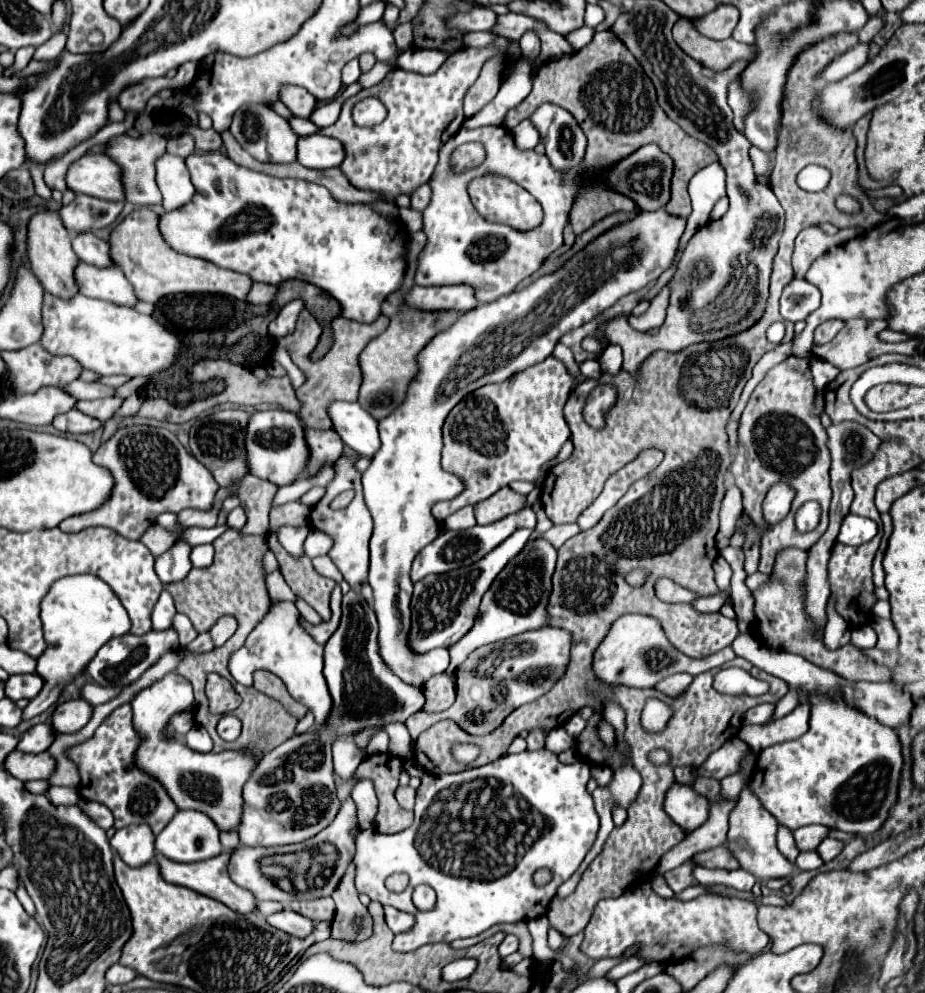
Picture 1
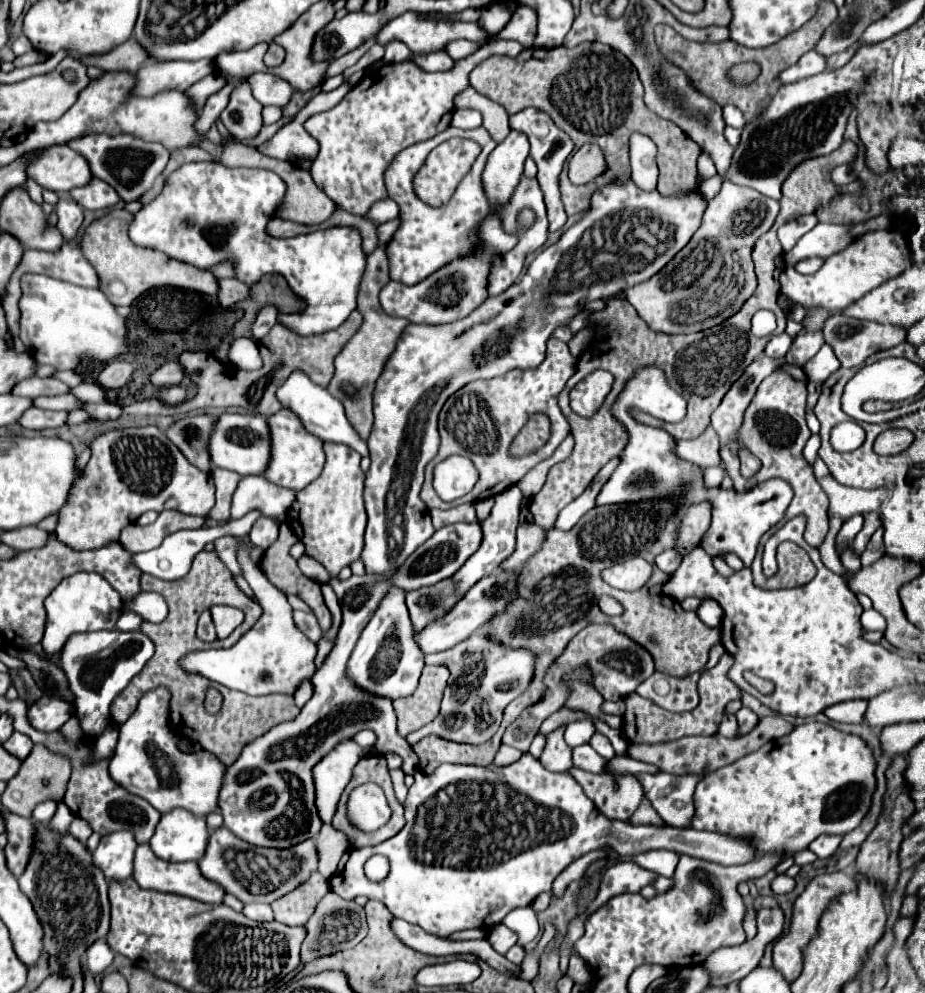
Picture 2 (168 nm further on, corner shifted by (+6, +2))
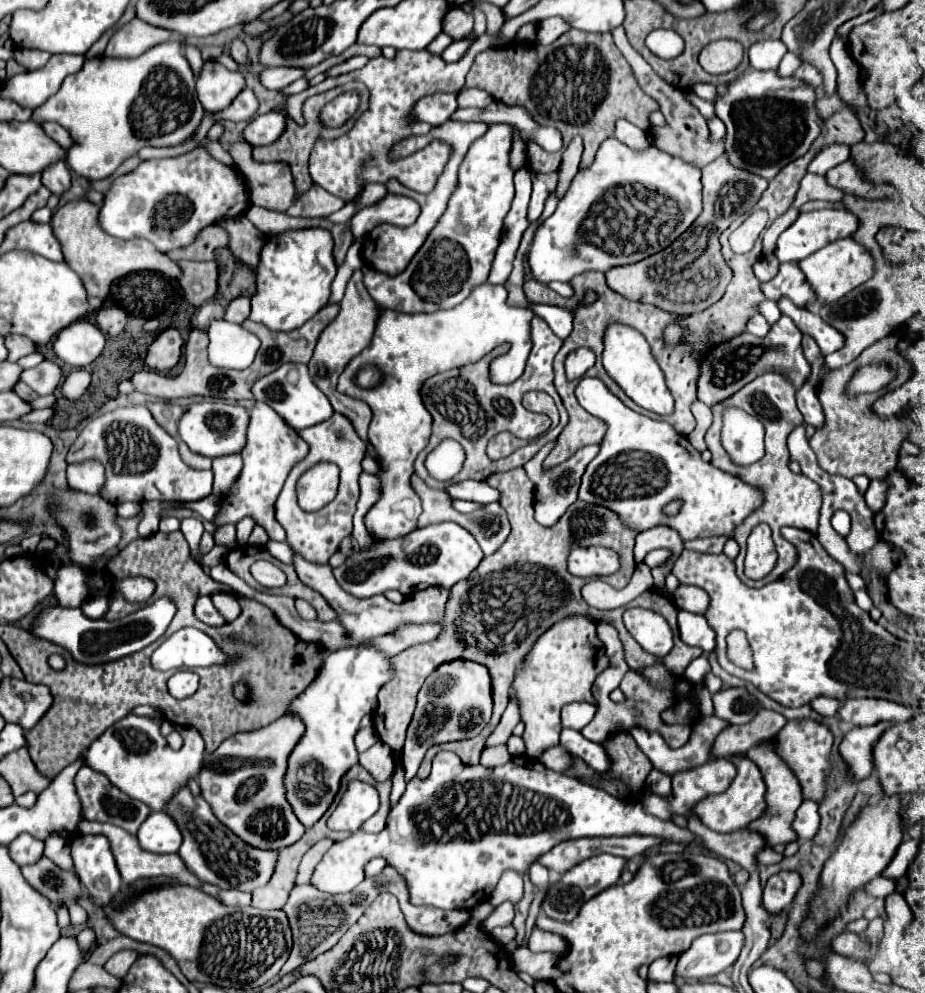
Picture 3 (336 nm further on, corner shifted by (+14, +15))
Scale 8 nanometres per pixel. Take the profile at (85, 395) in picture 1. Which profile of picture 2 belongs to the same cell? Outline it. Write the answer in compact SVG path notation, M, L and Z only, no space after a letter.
M33 376L33 378L27 378L23 382L19 382L15 388L13 388L13 394L19 394L19 396L29 396L29 398L37 398L37 396L57 396L57 394L69 394L71 388L57 380L57 378L39 378L39 376Z

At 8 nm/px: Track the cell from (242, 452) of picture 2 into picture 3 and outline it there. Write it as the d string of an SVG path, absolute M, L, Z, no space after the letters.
M191 403L179 421L179 437L193 453L205 457L221 457L231 453L241 453L245 447L245 433L247 433L249 413L241 405L231 403Z

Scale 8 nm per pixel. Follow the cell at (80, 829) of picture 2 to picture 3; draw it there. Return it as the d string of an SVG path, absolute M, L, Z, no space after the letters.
M83 821L79 825L79 831L83 835L105 835L109 839L109 845L113 849L113 857L115 857L115 863L117 863L117 869L123 877L123 883L125 885L131 885L133 881L137 879L149 879L149 877L159 877L159 875L165 875L165 877L173 877L177 881L181 881L183 885L191 885L191 887L199 887L201 881L187 871L185 863L181 861L179 855L157 855L157 853L149 853L145 849L139 847L137 843L137 837L133 837L131 833L125 833L123 829L119 829L117 825L109 825L109 823L95 823L95 821Z

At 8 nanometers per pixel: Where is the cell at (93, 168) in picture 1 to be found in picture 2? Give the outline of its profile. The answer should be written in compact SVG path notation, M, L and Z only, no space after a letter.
M67 144L49 146L33 166L29 166L29 176L53 192L69 192L93 180L85 158Z

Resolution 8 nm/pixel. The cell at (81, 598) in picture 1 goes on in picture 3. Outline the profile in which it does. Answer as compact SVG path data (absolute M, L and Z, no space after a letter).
M61 565L57 579L55 579L55 597L57 603L63 607L81 607L83 599L89 597L87 591L87 577L89 573L85 569L81 569L79 565Z

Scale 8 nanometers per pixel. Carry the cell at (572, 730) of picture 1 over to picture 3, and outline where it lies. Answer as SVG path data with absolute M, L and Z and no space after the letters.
M577 701L577 703L569 703L563 707L561 711L561 721L563 727L571 727L575 731L581 731L595 715L595 705L587 705L587 701Z

